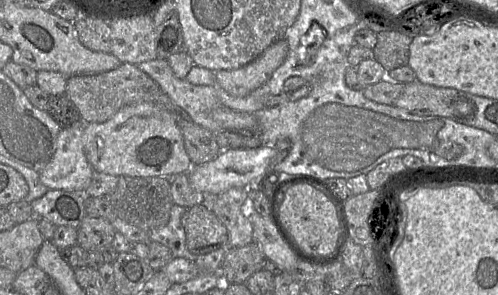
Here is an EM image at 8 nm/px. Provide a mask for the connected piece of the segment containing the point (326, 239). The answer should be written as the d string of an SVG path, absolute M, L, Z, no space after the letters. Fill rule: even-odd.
M309 183L288 187L279 204L279 218L286 231L305 252L320 259L329 259L335 253L340 241L342 215L326 191Z

